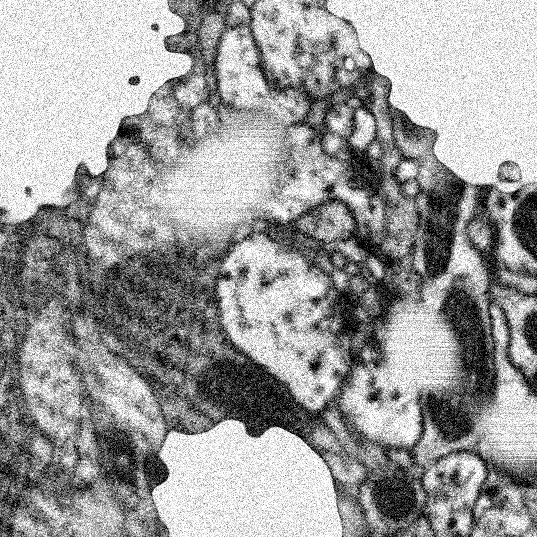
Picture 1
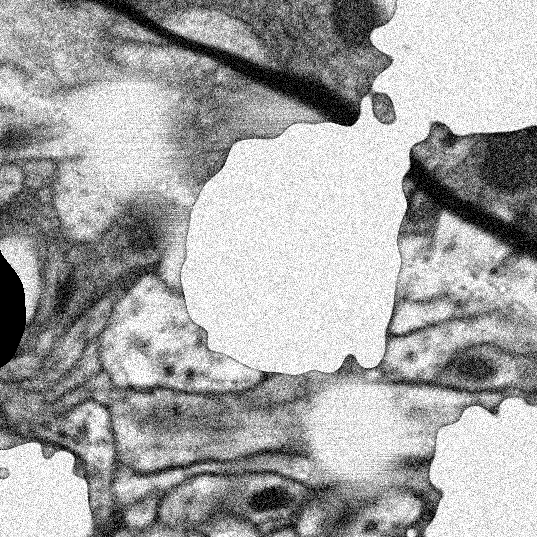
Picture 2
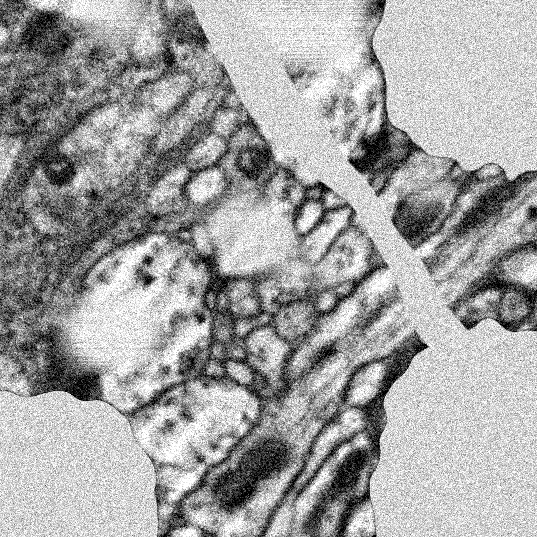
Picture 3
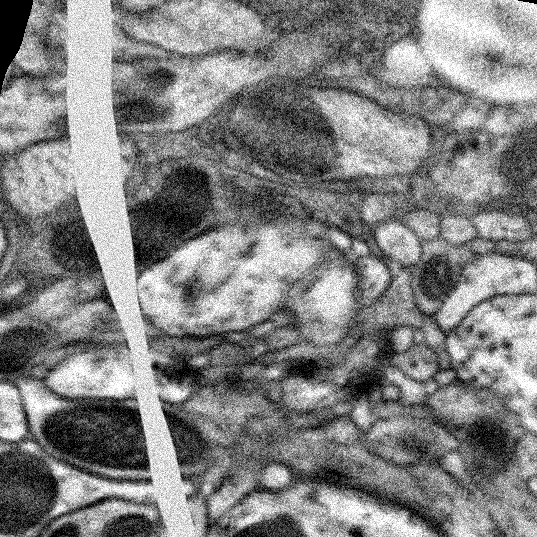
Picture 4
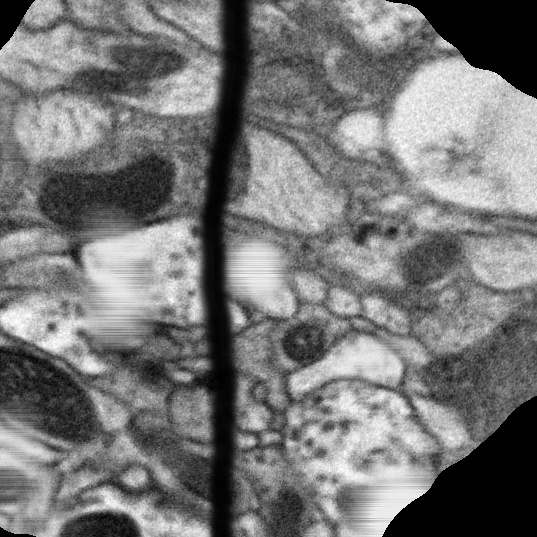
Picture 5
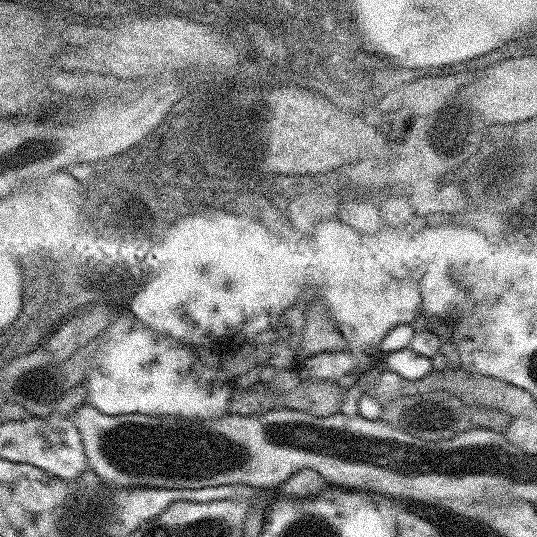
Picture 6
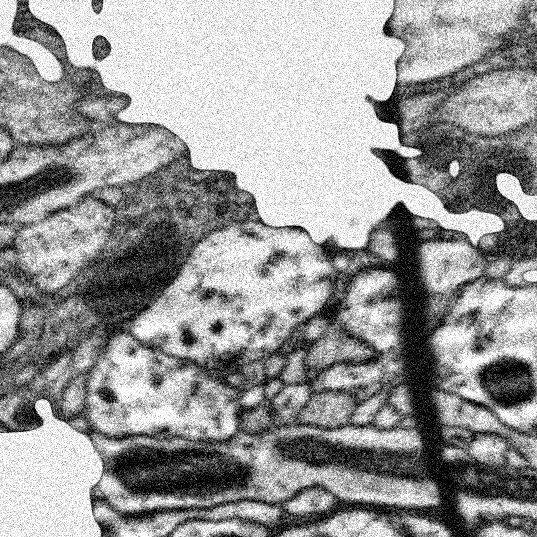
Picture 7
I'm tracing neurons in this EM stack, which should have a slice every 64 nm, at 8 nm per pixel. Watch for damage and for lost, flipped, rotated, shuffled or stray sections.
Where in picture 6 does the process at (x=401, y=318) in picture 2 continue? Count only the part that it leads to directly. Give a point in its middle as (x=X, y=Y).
(x=413, y=368)

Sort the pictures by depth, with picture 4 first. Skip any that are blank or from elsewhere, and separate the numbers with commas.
4, 5, 1, 6, 7, 3, 2

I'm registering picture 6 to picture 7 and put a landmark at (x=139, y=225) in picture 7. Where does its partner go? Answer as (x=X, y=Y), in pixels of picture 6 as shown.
(x=111, y=205)

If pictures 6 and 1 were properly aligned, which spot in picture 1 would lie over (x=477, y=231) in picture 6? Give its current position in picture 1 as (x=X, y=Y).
(x=220, y=39)

